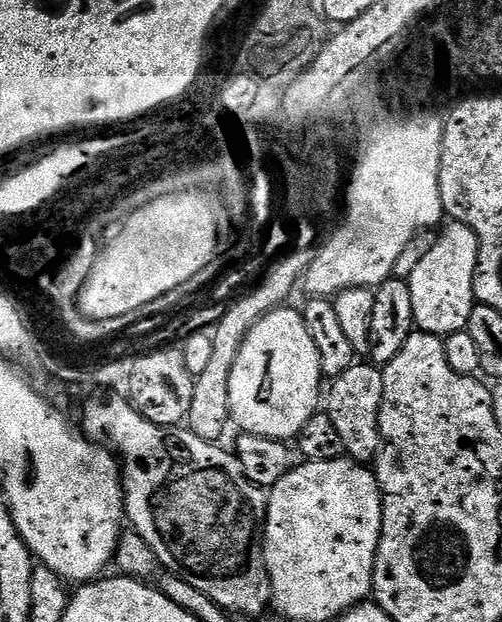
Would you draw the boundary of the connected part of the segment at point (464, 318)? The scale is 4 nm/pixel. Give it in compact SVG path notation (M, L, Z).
M453 221L437 233L437 242L407 278L413 307L413 320L422 333L434 333L442 339L450 333L468 330L475 304L473 284L481 254L481 241L470 225Z

